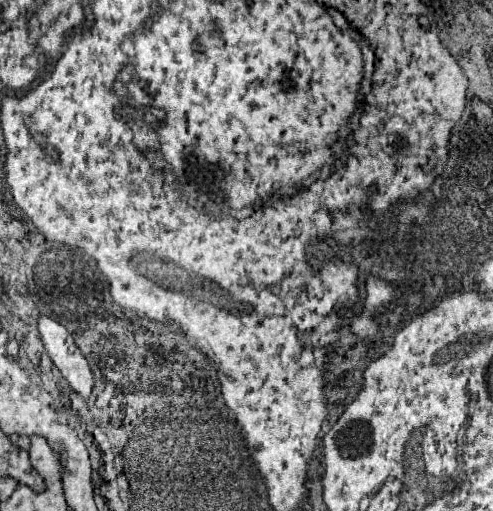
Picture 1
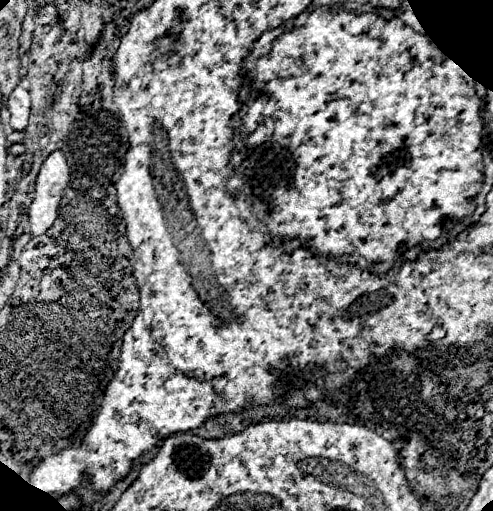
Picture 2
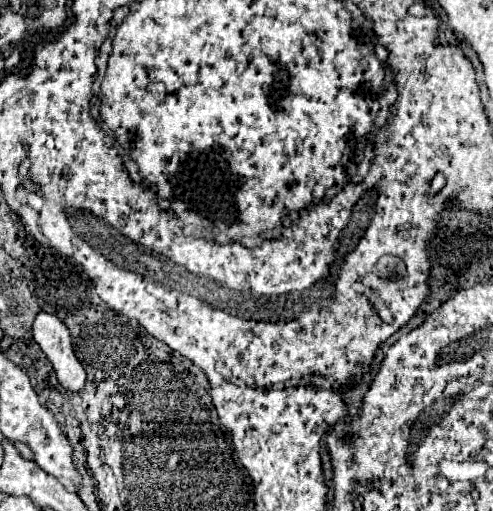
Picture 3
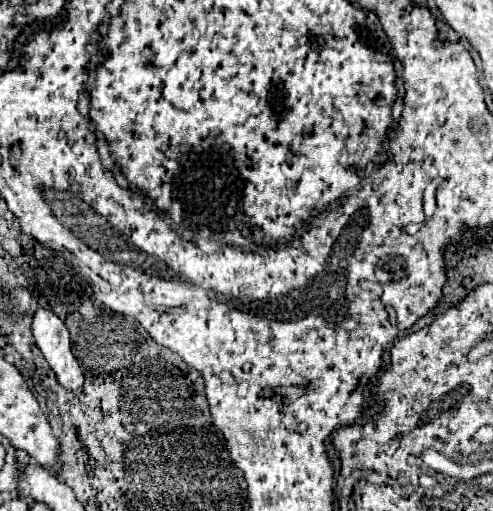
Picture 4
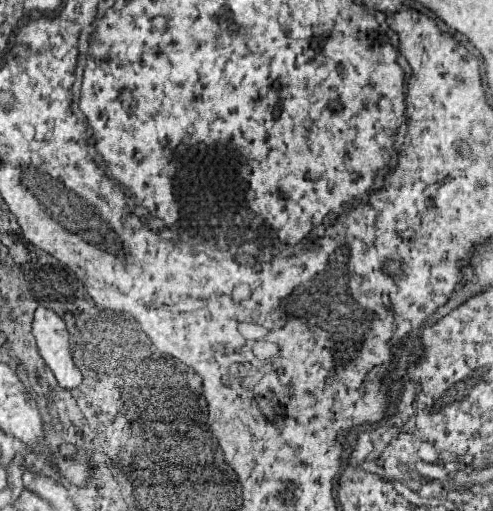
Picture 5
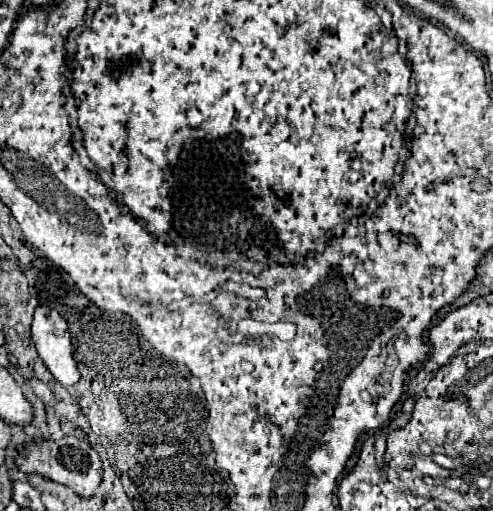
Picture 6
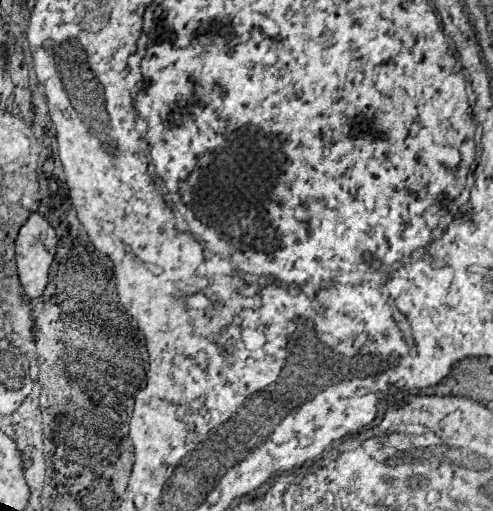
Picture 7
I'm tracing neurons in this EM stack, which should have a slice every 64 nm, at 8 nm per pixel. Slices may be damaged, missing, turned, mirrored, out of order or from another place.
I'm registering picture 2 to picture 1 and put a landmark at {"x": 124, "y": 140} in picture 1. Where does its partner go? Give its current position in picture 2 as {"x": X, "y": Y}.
{"x": 243, "y": 87}

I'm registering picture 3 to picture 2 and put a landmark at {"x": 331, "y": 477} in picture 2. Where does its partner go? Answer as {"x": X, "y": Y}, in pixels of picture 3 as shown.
{"x": 463, "y": 351}

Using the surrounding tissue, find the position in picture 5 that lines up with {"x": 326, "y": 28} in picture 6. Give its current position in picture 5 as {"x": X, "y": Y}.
{"x": 326, "y": 28}

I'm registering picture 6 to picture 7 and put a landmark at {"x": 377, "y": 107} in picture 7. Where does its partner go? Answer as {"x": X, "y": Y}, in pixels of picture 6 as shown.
{"x": 303, "y": 66}

